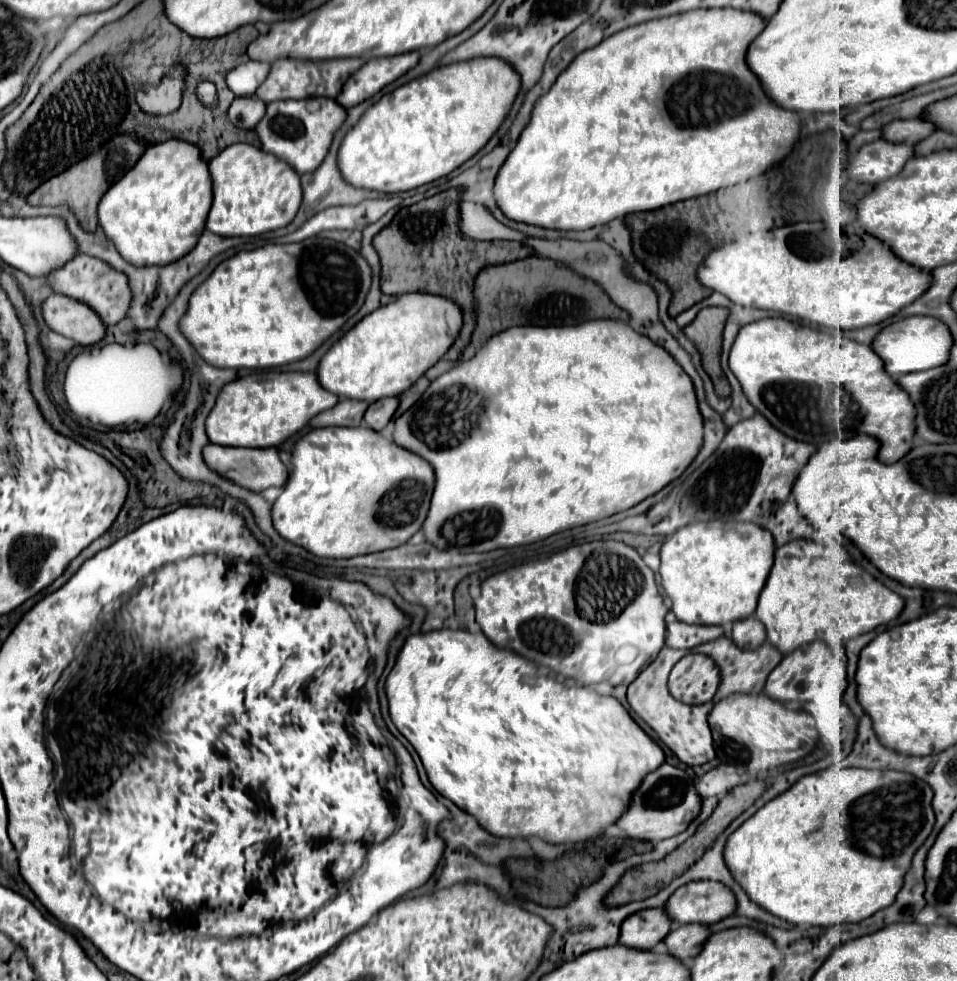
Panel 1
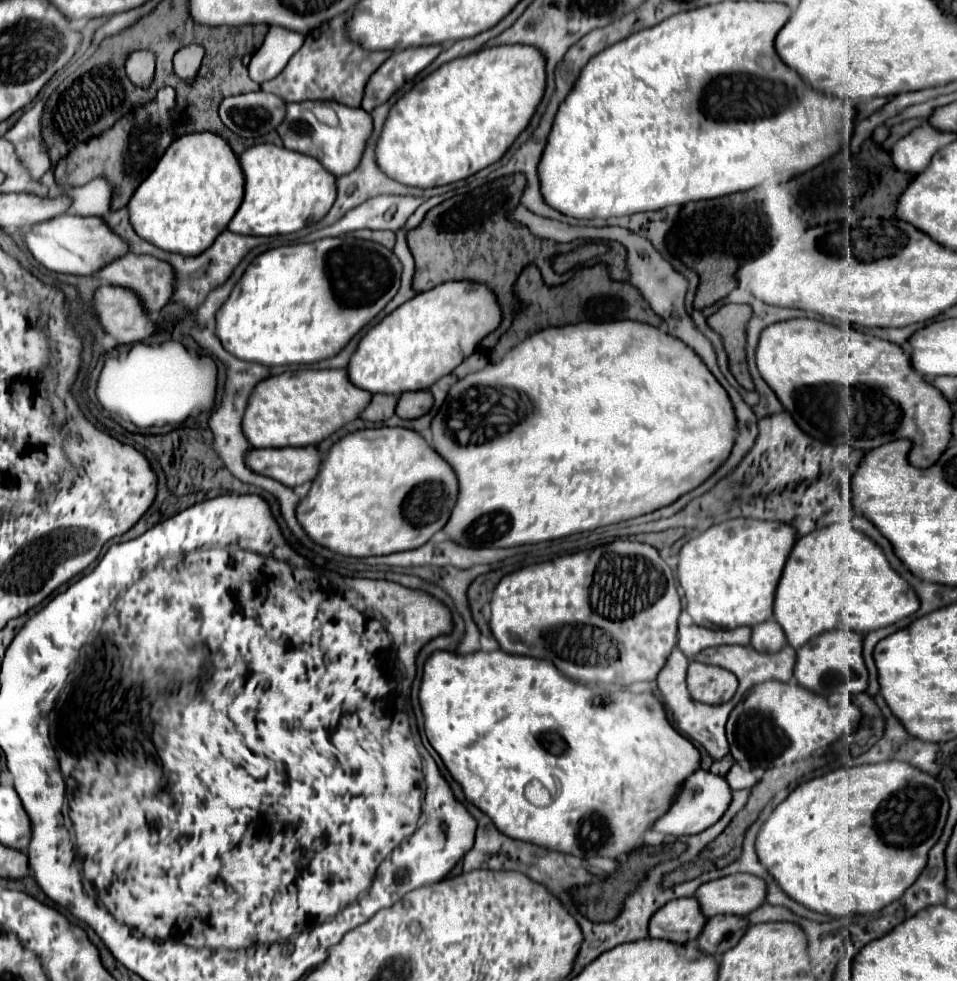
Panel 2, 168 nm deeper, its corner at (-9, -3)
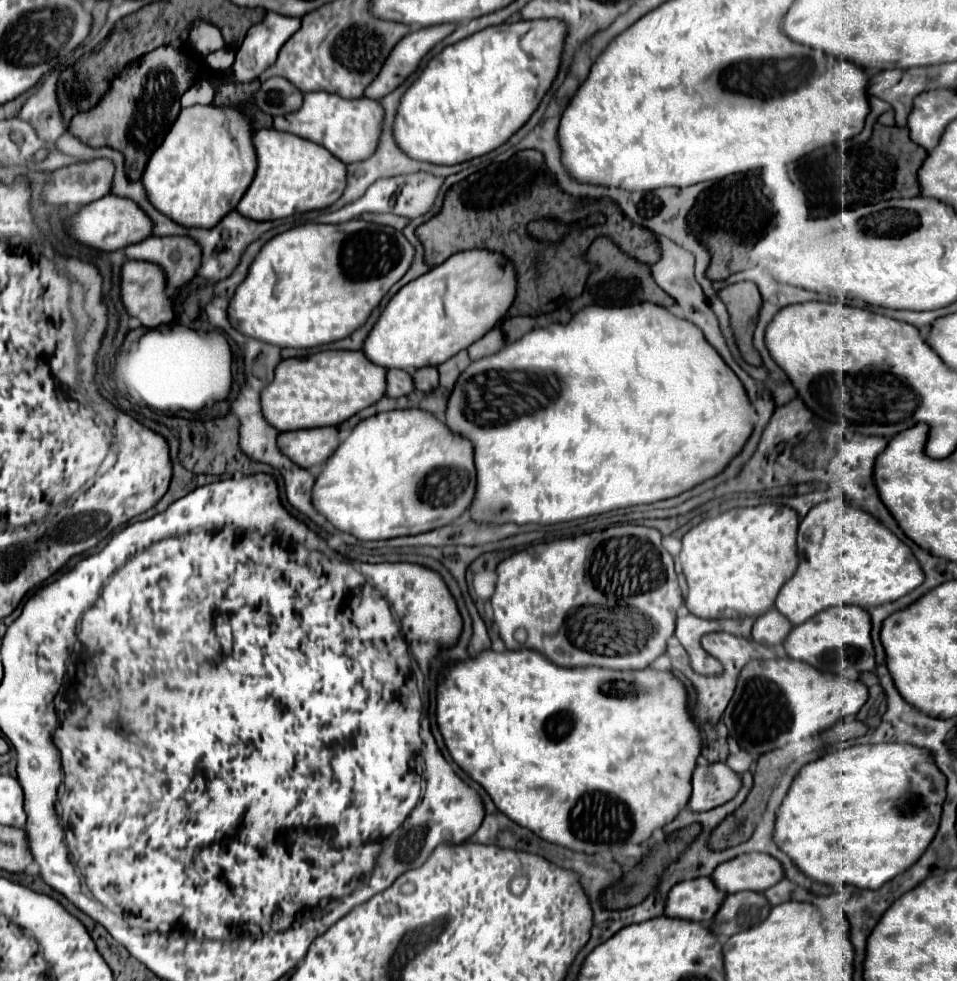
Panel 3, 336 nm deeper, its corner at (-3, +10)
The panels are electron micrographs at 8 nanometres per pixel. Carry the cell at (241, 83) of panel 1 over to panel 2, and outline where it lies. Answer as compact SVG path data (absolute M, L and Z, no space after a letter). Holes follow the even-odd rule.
M270 27L262 47L254 53L248 63L252 81L264 83L274 79L290 61L290 57L302 47L304 35L288 31L284 27Z

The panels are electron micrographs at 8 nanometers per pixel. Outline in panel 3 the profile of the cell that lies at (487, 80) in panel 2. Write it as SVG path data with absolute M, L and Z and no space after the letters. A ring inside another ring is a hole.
M530 20L530 22L504 22L498 26L488 26L452 46L446 46L438 58L432 58L426 68L422 70L422 74L418 76L418 80L404 92L404 96L400 98L398 104L398 112L396 112L396 120L392 126L392 136L396 146L412 160L420 160L420 162L430 162L430 164L438 164L438 166L452 166L452 164L460 164L466 160L472 160L476 156L484 156L496 148L500 148L518 128L522 128L528 118L532 116L532 112L538 108L542 96L546 94L546 90L550 88L552 80L556 78L558 72L558 64L560 64L560 52L562 52L562 34L566 34L566 30L562 30L562 22L554 22L554 20Z

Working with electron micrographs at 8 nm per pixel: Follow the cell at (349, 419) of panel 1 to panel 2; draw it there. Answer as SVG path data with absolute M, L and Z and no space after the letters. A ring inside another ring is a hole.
M374 395L366 411L362 411L362 419L366 421L386 421L394 415L398 403L398 395Z

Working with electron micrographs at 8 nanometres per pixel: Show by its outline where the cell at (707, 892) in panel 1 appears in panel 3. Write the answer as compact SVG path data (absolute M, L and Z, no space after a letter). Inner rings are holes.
M742 854L722 862L710 876L718 890L732 894L742 890L764 892L782 880L782 868L768 854Z

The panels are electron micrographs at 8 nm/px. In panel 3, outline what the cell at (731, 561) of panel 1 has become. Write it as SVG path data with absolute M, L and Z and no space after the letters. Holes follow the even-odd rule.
M764 504L756 508L732 508L716 518L706 518L682 538L680 564L688 582L686 608L698 618L758 618L774 606L778 590L796 570L798 514L788 506Z

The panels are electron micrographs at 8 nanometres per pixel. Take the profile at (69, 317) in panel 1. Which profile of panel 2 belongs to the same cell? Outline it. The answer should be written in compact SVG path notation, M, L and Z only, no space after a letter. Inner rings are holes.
M102 285L96 291L96 313L100 317L102 327L120 339L120 343L138 343L156 333L156 323L148 317L144 311L144 305L140 299L136 299L134 291L128 291L124 287L112 287L112 285Z

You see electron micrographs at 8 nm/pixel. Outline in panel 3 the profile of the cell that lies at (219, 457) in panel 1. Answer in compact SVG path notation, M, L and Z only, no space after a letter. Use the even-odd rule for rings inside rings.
M312 428L282 432L278 436L278 448L300 468L310 468L314 464L326 462L332 450L338 446L338 430L332 428Z

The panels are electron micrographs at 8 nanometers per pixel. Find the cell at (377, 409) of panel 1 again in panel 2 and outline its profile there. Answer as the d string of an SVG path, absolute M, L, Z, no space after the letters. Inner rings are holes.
M428 389L408 391L408 393L400 395L396 415L404 417L404 419L416 419L416 417L422 417L424 413L428 413L432 409L432 405L434 405L434 397Z

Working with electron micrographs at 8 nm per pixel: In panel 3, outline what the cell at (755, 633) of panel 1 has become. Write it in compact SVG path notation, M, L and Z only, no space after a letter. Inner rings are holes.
M776 608L768 610L766 614L758 616L754 620L754 628L752 628L752 638L756 642L762 642L762 644L770 644L770 646L776 646L776 644L782 644L786 634L790 632L790 622L786 616L778 614Z

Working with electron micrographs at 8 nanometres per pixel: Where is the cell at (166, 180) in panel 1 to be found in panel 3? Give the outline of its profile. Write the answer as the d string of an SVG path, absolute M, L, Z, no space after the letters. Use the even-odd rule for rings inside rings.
M190 106L184 108L170 132L166 134L162 146L150 156L150 162L142 174L142 186L146 190L148 202L168 216L172 222L184 228L212 228L236 206L236 196L242 198L250 178L254 178L254 146L250 146L252 128L248 118L234 108L218 106Z

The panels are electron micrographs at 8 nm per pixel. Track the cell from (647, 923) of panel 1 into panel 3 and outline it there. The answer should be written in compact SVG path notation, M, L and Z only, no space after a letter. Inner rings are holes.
M696 878L678 882L664 902L664 914L670 918L684 918L708 924L716 914L724 894L712 884L710 878Z

